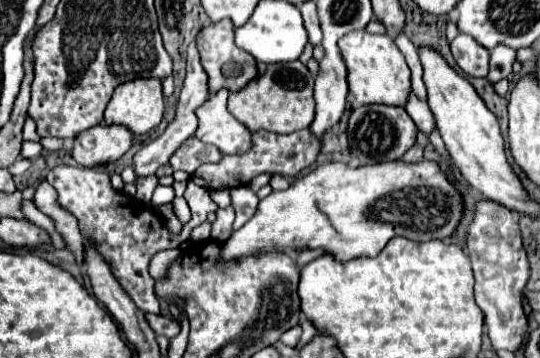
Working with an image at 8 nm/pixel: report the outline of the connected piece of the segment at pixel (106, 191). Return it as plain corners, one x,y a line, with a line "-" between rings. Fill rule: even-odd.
60,163
48,171
48,183
56,187
58,203
62,203
62,207
66,207
66,211
70,211
78,219
82,237
90,241
98,251
98,255
106,259
106,263
112,269
112,275
118,279
120,287
124,287
124,291
130,293
130,299
136,303
136,307
142,309
144,313
156,313
156,315
160,313
160,303
154,293
154,279
148,273
148,261
152,259
154,253
162,249
180,247
190,237
190,231
196,225
204,223
208,213
218,209
218,205
212,203
210,193
206,189
194,183
187,183
184,198
192,211
192,219
182,227
180,233
172,233
164,225
164,219
156,209
150,209
138,199
122,191
116,191
110,183
108,173

